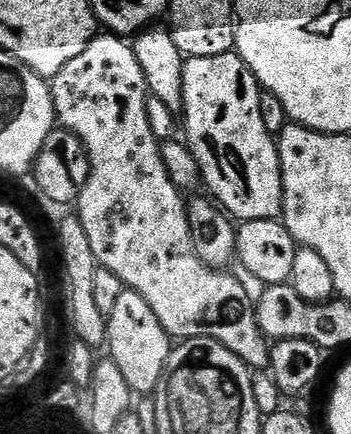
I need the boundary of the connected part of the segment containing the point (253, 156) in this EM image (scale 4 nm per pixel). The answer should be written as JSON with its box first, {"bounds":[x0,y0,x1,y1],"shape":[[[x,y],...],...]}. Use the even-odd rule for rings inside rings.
{"bounds":[181,53,282,223],"shape":[[[236,53],[221,54],[220,56],[200,56],[199,58],[186,58],[182,63],[182,108],[181,117],[186,117],[186,135],[184,141],[189,146],[192,156],[198,165],[198,173],[204,186],[207,186],[209,197],[231,219],[239,223],[248,220],[268,220],[269,218],[281,219],[282,217],[282,169],[280,168],[280,156],[278,155],[278,144],[275,135],[264,128],[264,116],[260,116],[260,96],[264,93],[254,73],[244,64],[244,60]]]}

